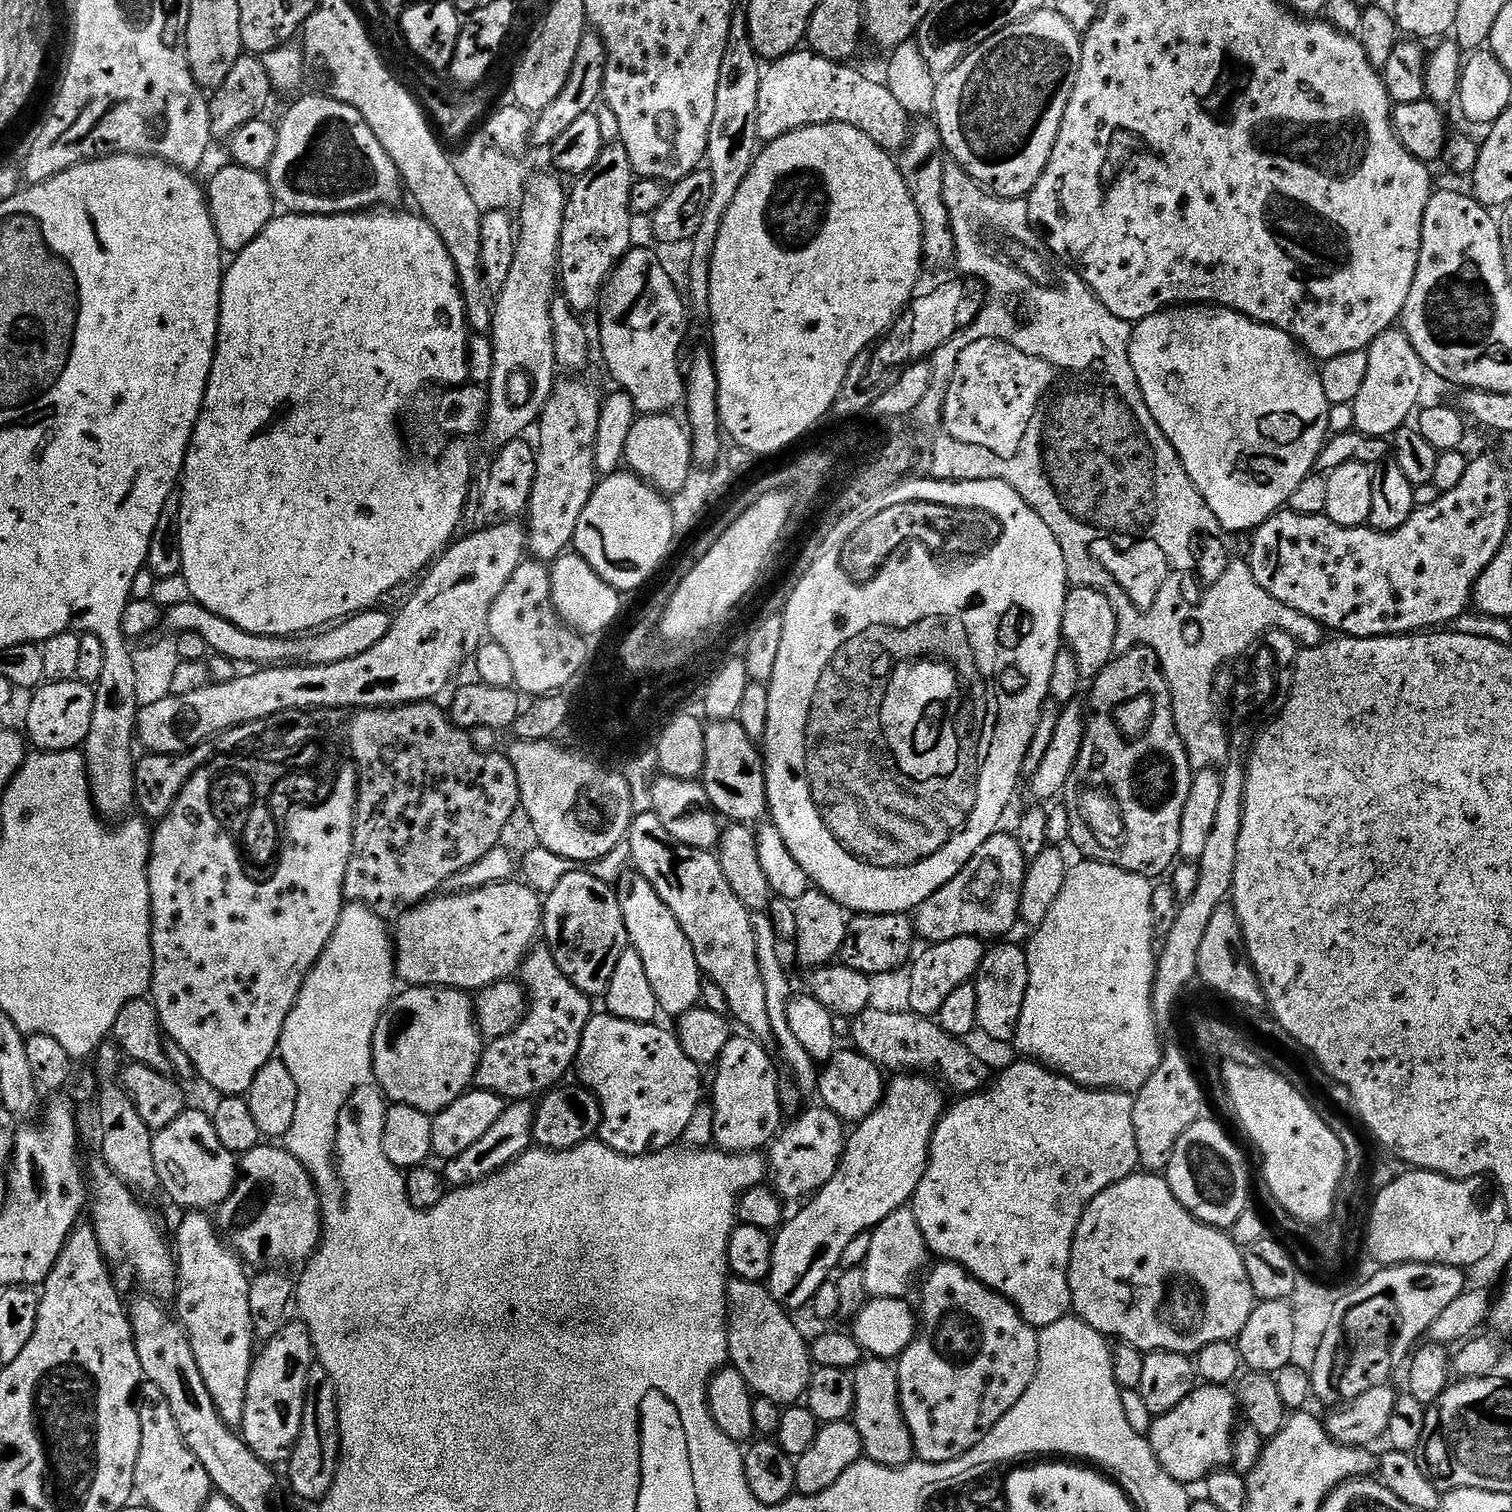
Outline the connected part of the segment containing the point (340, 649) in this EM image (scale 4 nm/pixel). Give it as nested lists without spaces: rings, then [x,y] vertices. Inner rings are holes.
[[[187,603],[176,604],[169,612],[167,609],[166,628],[168,624],[172,634],[182,632],[199,634],[202,638],[206,638],[209,653],[216,655],[217,652],[224,660],[233,660],[236,664],[248,664],[244,666],[255,666],[257,669],[277,666],[313,668],[314,666],[330,666],[334,662],[346,662],[346,658],[358,658],[358,654],[366,654],[366,650],[371,650],[374,646],[378,646],[378,642],[382,642],[382,638],[386,638],[386,634],[390,634],[390,626],[394,619],[391,611],[389,613],[380,612],[381,609],[375,607],[368,609],[366,612],[357,612],[355,616],[347,617],[331,626],[325,627],[323,630],[298,636],[263,636],[262,634],[250,634],[246,630],[234,626],[234,622],[226,622],[226,618],[215,616],[210,610],[206,610],[198,603]]]

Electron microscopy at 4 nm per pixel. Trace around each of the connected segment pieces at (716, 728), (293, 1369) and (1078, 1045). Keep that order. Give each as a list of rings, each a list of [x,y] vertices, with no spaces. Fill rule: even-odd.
[[[718,720],[705,727],[702,783],[712,807],[725,821],[752,826],[755,825],[755,820],[765,819],[768,795],[764,777],[764,757],[757,741],[752,740],[750,734],[746,734],[746,730],[742,730],[742,726],[736,720]]]
[[[303,1322],[285,1323],[280,1333],[267,1341],[264,1348],[259,1349],[258,1355],[252,1361],[250,1370],[250,1382],[246,1386],[246,1410],[242,1414],[242,1422],[239,1431],[246,1447],[252,1451],[263,1464],[269,1466],[283,1465],[292,1456],[294,1446],[300,1437],[302,1430],[302,1414],[306,1402],[306,1386],[308,1375],[314,1363],[314,1349],[312,1346],[312,1335]]]
[[[1093,860],[1083,861],[1085,864],[1073,863],[1068,869],[1068,877],[1058,893],[1054,906],[1050,906],[1050,914],[1046,914],[1046,922],[1042,922],[1035,929],[1032,941],[1026,944],[1028,953],[1028,989],[1026,1002],[1022,1002],[1022,1014],[1018,1018],[1016,1027],[1015,1047],[1021,1048],[1023,1055],[1029,1060],[1035,1060],[1058,1073],[1059,1076],[1068,1076],[1081,1088],[1099,1088],[1101,1090],[1119,1090],[1129,1094],[1135,1093],[1147,1080],[1150,1074],[1160,1064],[1162,1047],[1160,1036],[1156,1033],[1158,1021],[1152,1012],[1152,987],[1156,977],[1157,949],[1152,949],[1154,933],[1152,930],[1152,890],[1153,881],[1139,872],[1127,872],[1116,864],[1109,864]]]

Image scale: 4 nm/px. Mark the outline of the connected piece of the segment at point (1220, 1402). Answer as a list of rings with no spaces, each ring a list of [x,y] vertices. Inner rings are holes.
[[[1197,1386],[1190,1395],[1182,1398],[1174,1410],[1155,1417],[1147,1434],[1148,1445],[1154,1450],[1162,1470],[1179,1484],[1192,1486],[1195,1480],[1203,1481],[1214,1472],[1227,1469],[1232,1462],[1232,1437],[1238,1427],[1238,1401],[1236,1393],[1228,1386]]]

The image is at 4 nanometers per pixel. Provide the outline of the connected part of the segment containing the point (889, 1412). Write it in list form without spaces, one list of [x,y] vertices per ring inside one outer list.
[[[875,1358],[861,1359],[852,1372],[852,1381],[854,1410],[850,1420],[858,1430],[858,1438],[862,1438],[864,1456],[891,1468],[913,1463],[916,1451],[910,1438],[910,1426],[906,1426],[906,1418],[902,1414],[895,1363]]]

